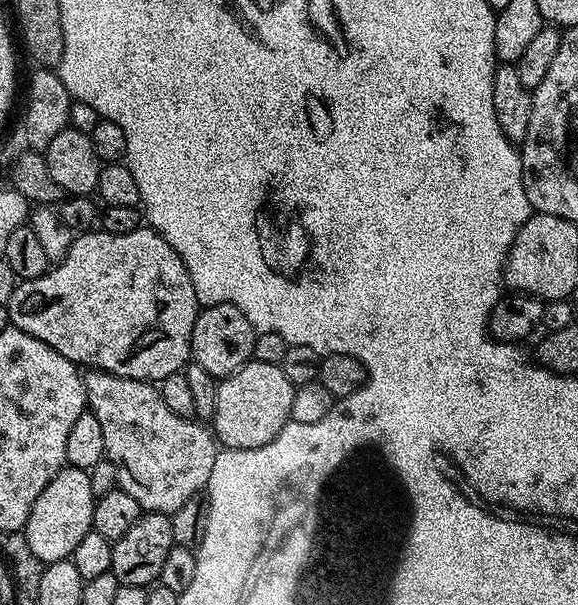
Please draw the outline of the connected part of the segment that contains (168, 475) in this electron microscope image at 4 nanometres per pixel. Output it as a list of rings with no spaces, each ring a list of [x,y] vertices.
[[[95,369],[85,375],[84,381],[89,413],[100,420],[106,457],[118,469],[118,486],[133,496],[146,512],[173,516],[181,506],[191,505],[193,498],[190,497],[197,490],[205,491],[212,476],[212,464],[219,452],[213,433],[207,427],[205,430],[201,421],[176,416],[176,412],[164,404],[157,385]]]

